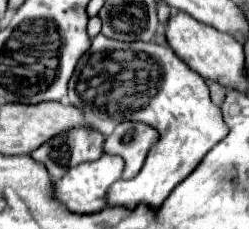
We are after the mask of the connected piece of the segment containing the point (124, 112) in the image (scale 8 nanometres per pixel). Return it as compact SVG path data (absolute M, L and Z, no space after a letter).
M98 35L78 61L68 83L68 99L80 111L104 121L140 121L154 127L160 135L150 149L144 167L130 181L118 181L106 193L108 205L134 209L144 205L156 211L172 189L182 183L204 159L204 155L228 135L220 107L210 99L204 79L186 67L170 47L156 43L124 43Z

